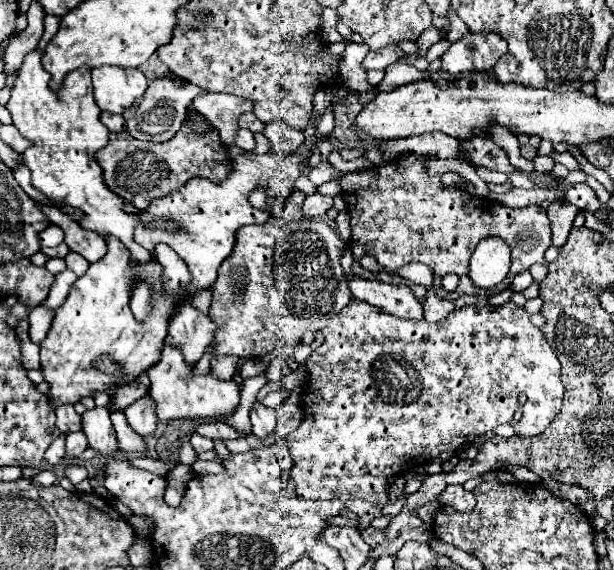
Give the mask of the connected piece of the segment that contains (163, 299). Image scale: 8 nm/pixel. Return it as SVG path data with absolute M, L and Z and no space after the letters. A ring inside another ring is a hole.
M117 238L107 240L107 254L89 266L87 274L73 284L65 304L55 310L51 330L41 342L41 370L49 384L47 396L51 406L77 404L83 398L93 398L95 392L119 386L121 380L133 382L161 360L161 344L167 336L173 302L169 302L169 294L165 294L161 286L161 266L155 256L145 264L137 264L133 270L131 266L133 258L129 258L129 250L125 250ZM133 282L149 282L153 290L153 312L141 322L137 322L129 308ZM101 356L107 356L119 366L121 378L95 370L95 362Z

